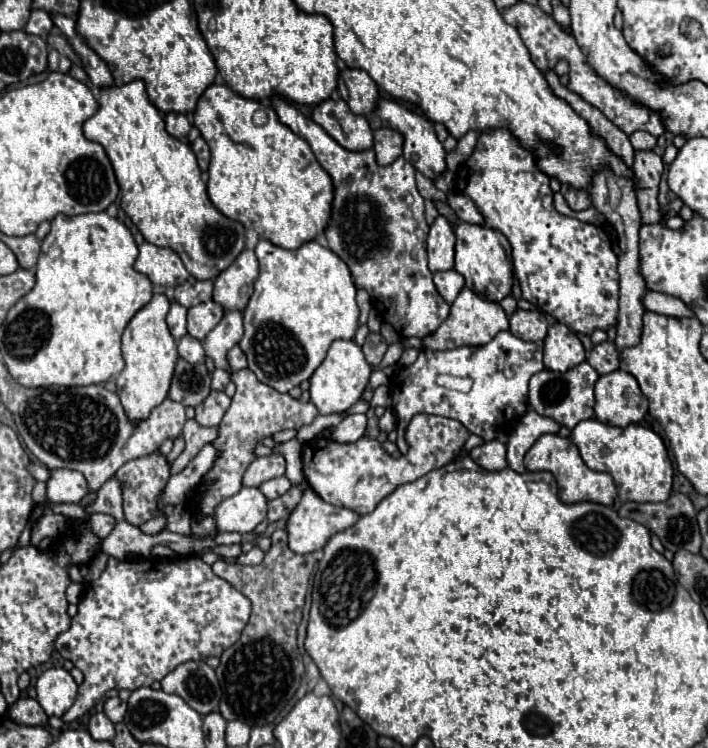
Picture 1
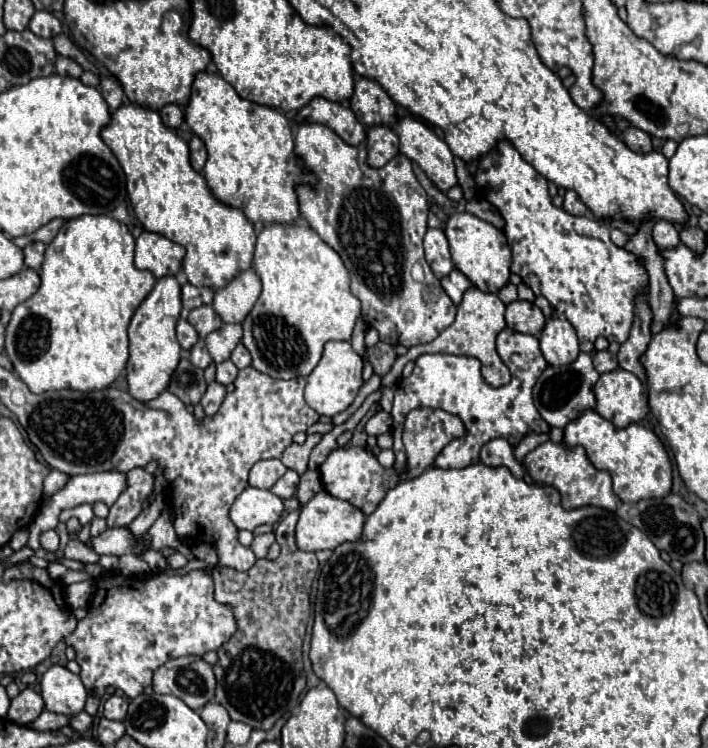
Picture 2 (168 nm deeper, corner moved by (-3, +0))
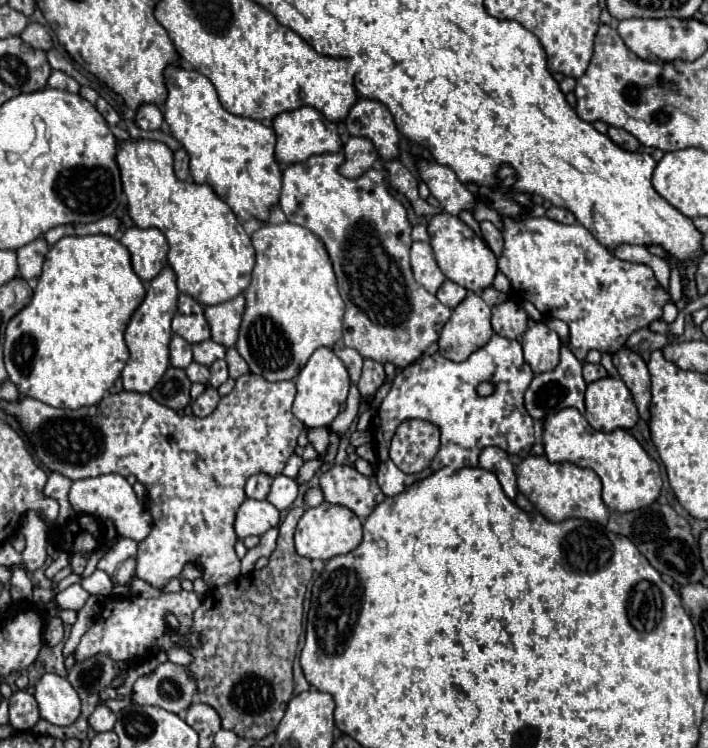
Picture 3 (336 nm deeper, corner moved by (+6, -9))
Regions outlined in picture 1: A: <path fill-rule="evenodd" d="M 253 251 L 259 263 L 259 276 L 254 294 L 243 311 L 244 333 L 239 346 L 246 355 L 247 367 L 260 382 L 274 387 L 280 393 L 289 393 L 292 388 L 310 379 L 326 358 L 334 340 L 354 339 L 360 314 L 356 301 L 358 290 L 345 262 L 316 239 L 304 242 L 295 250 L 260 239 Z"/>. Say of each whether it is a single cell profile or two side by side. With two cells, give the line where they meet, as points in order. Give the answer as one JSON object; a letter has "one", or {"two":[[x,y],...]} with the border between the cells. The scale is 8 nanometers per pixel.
{"A":"one"}

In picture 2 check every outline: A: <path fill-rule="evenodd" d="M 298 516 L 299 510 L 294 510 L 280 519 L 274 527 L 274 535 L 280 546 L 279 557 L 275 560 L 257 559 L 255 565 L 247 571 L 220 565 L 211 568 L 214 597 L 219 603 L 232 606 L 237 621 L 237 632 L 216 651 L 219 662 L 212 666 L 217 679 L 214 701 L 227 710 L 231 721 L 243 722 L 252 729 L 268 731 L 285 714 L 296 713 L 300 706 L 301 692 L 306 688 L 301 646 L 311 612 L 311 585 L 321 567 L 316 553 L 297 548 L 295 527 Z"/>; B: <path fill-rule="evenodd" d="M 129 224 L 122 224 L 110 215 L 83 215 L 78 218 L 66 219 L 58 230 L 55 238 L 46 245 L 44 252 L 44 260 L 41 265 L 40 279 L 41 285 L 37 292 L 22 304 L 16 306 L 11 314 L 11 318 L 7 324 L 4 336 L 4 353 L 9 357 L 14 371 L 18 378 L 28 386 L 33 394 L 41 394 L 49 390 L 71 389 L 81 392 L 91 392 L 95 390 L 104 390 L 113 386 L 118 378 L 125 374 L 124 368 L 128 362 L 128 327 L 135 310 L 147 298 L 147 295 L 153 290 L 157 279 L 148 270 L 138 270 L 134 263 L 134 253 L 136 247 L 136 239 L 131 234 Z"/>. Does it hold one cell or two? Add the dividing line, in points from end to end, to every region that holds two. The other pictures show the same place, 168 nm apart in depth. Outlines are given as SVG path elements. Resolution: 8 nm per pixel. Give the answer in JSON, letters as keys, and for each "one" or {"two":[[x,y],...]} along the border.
{"A":"one","B":"one"}

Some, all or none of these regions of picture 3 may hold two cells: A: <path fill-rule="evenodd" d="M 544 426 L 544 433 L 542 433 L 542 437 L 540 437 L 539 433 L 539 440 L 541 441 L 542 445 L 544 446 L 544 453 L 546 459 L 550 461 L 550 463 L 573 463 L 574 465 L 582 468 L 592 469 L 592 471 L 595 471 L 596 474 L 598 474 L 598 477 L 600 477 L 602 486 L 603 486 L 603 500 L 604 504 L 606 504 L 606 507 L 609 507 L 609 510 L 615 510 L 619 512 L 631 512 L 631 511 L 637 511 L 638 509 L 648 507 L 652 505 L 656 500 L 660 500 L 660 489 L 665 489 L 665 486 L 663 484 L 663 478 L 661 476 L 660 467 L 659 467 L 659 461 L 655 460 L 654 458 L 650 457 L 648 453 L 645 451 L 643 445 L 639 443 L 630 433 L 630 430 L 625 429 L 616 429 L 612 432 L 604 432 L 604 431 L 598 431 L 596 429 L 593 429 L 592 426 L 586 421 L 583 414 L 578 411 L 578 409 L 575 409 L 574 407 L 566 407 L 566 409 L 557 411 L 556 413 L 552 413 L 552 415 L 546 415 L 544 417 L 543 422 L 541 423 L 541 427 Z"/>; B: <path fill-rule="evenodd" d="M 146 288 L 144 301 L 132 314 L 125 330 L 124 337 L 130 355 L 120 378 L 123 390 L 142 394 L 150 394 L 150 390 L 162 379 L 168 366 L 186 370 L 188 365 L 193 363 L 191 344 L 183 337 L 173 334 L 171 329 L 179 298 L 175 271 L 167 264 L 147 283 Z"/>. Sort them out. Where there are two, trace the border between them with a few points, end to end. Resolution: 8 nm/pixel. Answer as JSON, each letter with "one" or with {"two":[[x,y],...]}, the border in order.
{"A":"one","B":{"two":[[173,334],[168,345],[168,357],[171,365]]}}

